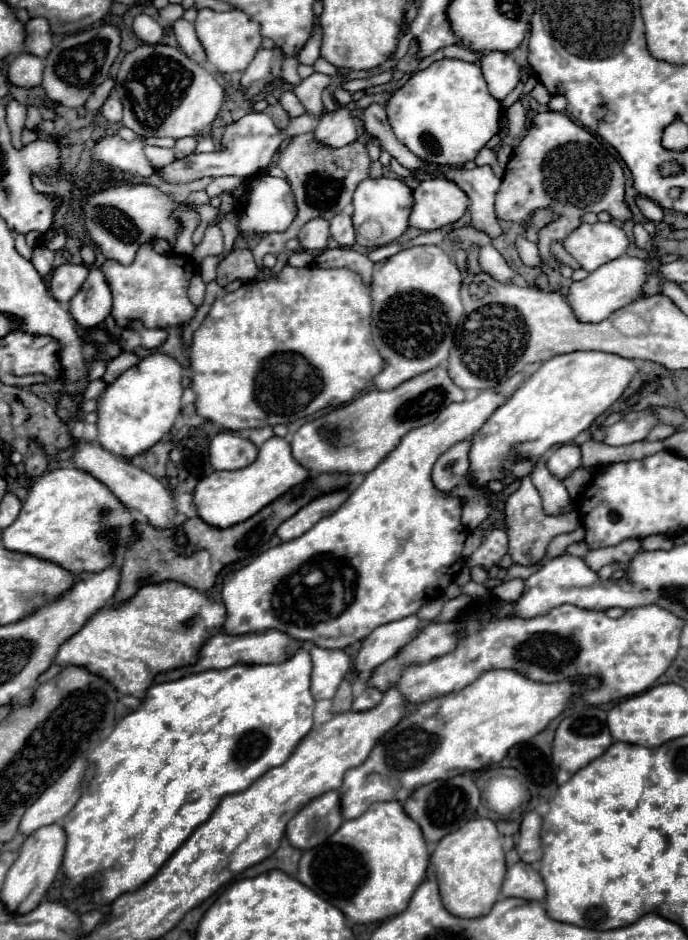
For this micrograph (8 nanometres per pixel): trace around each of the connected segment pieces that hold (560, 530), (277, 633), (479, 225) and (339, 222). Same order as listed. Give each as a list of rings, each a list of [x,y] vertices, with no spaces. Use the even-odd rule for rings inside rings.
[[[523,478],[521,486],[517,492],[513,492],[507,502],[505,502],[505,516],[507,516],[507,526],[509,526],[509,554],[513,558],[515,564],[523,564],[523,566],[533,566],[537,560],[529,554],[529,544],[535,542],[537,538],[543,538],[543,542],[551,540],[557,534],[565,534],[565,532],[573,532],[581,526],[581,516],[579,512],[567,512],[567,514],[559,514],[559,516],[549,516],[545,514],[543,506],[541,506],[541,496],[537,492],[537,488],[531,484],[531,478]]]
[[[275,628],[265,630],[265,632],[241,634],[241,636],[231,636],[231,634],[221,632],[221,634],[211,636],[211,638],[205,642],[205,646],[203,646],[203,650],[201,650],[201,654],[199,654],[197,664],[193,664],[193,666],[189,666],[189,668],[183,668],[183,670],[173,670],[173,672],[169,672],[169,674],[161,674],[161,676],[157,676],[155,682],[175,680],[175,678],[183,676],[185,672],[201,672],[201,670],[205,670],[205,668],[229,668],[229,666],[241,664],[241,662],[243,662],[243,664],[279,664],[279,662],[289,660],[301,646],[303,646],[301,640],[289,636],[289,634],[281,632],[281,630],[275,630]]]
[[[477,166],[473,170],[455,168],[447,172],[447,178],[467,192],[471,200],[469,212],[471,212],[473,228],[485,232],[491,240],[499,238],[503,230],[495,214],[495,192],[501,184],[501,178],[493,174],[491,166]]]
[[[337,214],[331,220],[331,236],[341,244],[341,246],[351,246],[355,243],[355,229],[352,217],[347,214]]]

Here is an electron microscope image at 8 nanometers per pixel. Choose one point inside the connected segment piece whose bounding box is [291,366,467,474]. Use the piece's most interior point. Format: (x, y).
(353, 439)

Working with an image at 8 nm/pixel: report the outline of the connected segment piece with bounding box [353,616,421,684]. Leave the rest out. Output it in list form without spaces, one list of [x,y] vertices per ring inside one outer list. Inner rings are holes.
[[[407,616],[405,620],[389,622],[381,628],[375,628],[365,640],[355,658],[355,674],[359,684],[367,684],[369,678],[375,674],[377,666],[387,662],[403,648],[407,642],[413,640],[413,634],[421,628],[421,620],[417,616]]]

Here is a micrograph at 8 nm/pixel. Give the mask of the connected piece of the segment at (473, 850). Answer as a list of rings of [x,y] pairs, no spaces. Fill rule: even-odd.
[[[475,818],[469,820],[457,832],[441,838],[431,854],[431,868],[437,876],[443,906],[457,918],[485,916],[499,900],[501,884],[505,878],[505,852],[501,846],[501,834],[493,820]]]

